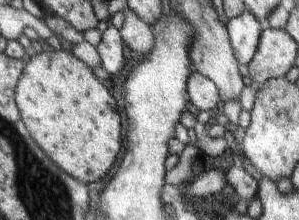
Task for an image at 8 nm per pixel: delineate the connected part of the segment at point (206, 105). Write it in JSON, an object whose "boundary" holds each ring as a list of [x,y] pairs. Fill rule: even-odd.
{"boundary":[[[190,74],[186,80],[186,100],[198,108],[208,112],[220,110],[220,96],[214,82],[210,82],[202,74]]]}

